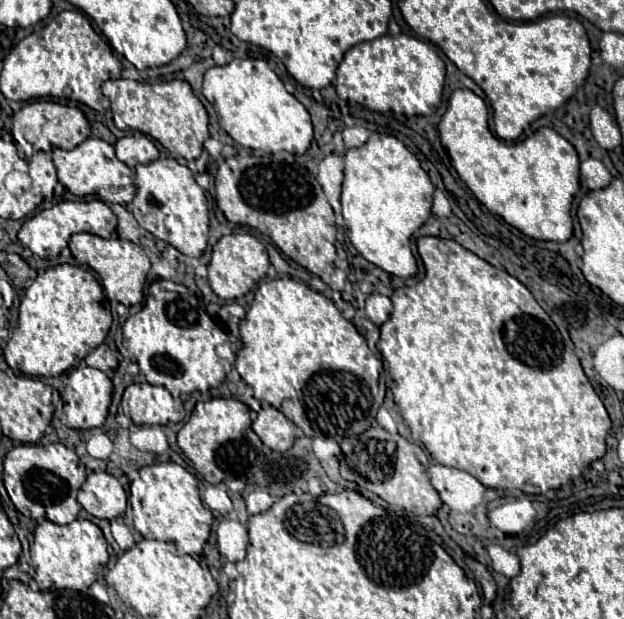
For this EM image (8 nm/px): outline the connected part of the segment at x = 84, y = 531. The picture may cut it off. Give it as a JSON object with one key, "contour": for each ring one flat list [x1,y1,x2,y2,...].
{"contour":[[48,519,40,521,34,533,34,547,30,549,34,565,34,581,40,591,56,589,76,589,88,591,96,581,100,569,108,563,108,543,104,533,92,521,74,521,70,525,56,525]]}

